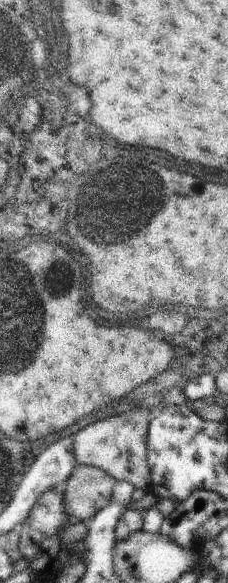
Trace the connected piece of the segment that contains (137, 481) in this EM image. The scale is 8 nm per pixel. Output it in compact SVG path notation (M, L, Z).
M133 409L123 415L107 417L95 421L73 435L73 459L75 467L95 467L117 481L131 483L135 489L149 491L151 475L147 467L147 429L149 429L149 409Z

